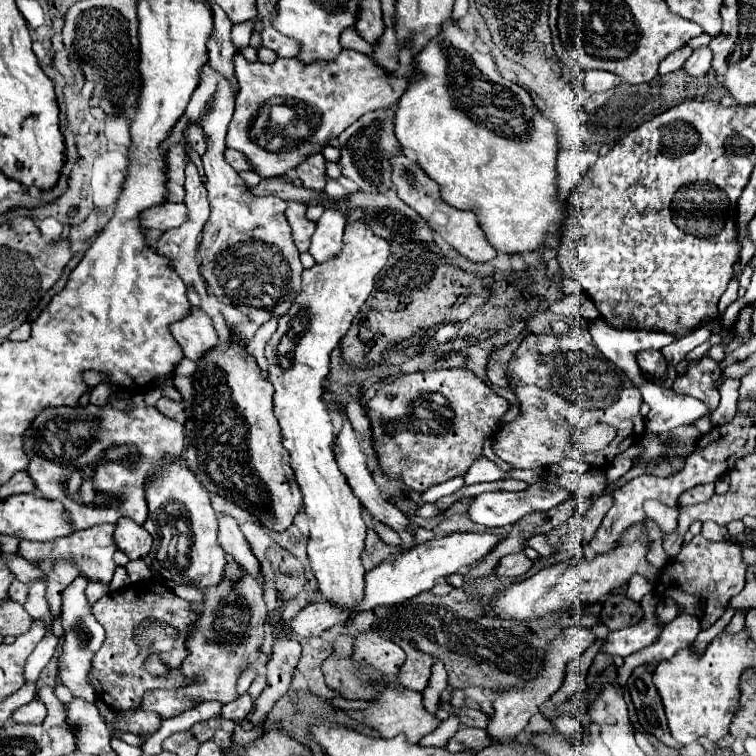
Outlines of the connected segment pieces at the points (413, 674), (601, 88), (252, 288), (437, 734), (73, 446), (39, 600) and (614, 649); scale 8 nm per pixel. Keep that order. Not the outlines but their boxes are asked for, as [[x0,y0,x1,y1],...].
[[396,642,434,690],[584,70,622,92],[200,72,304,326],[418,716,460,746],[24,396,186,530],[24,580,50,624],[600,593,660,656]]

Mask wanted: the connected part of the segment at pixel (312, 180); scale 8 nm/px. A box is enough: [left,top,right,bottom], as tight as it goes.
[296,154,326,192]

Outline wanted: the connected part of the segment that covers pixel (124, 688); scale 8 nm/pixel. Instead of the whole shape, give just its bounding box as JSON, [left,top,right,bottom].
[92,580,198,710]

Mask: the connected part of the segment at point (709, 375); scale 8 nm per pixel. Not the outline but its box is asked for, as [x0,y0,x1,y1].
[672,356,722,434]

